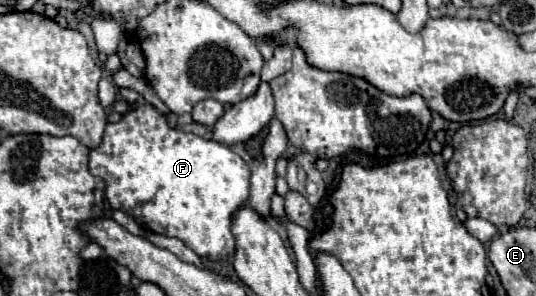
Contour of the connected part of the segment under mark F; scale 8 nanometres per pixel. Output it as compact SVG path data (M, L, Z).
M144 104L122 114L120 122L106 124L102 144L90 150L90 172L106 182L104 196L110 206L132 216L144 230L180 238L198 256L208 260L224 260L234 252L230 222L234 210L246 204L250 196L250 170L228 146L172 128L164 114L160 114L152 104Z

